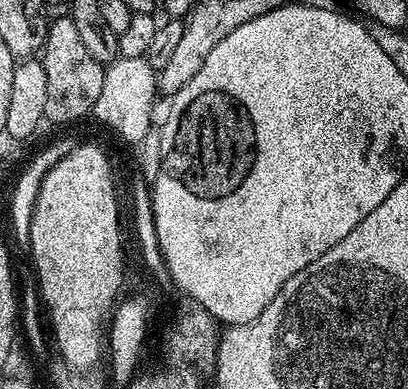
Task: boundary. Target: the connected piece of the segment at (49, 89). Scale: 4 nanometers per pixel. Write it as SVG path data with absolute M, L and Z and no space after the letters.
M71 16L64 18L52 18L48 24L48 35L44 41L42 61L46 68L46 112L44 117L50 119L57 127L64 126L67 122L76 122L93 113L95 101L101 95L105 67L94 56L90 56L86 44L82 44L82 36L78 28L74 28L74 20Z

